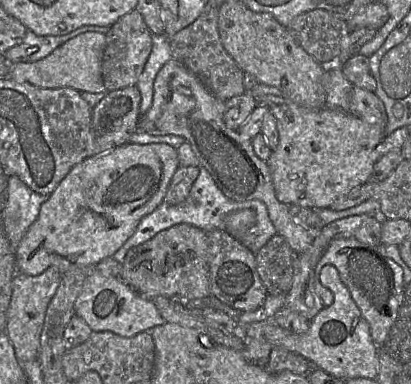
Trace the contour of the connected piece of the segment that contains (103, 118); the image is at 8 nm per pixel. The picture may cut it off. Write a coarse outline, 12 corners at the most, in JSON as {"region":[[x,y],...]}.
{"region":[[136,85],[92,109],[95,155],[129,143],[139,127]]}

